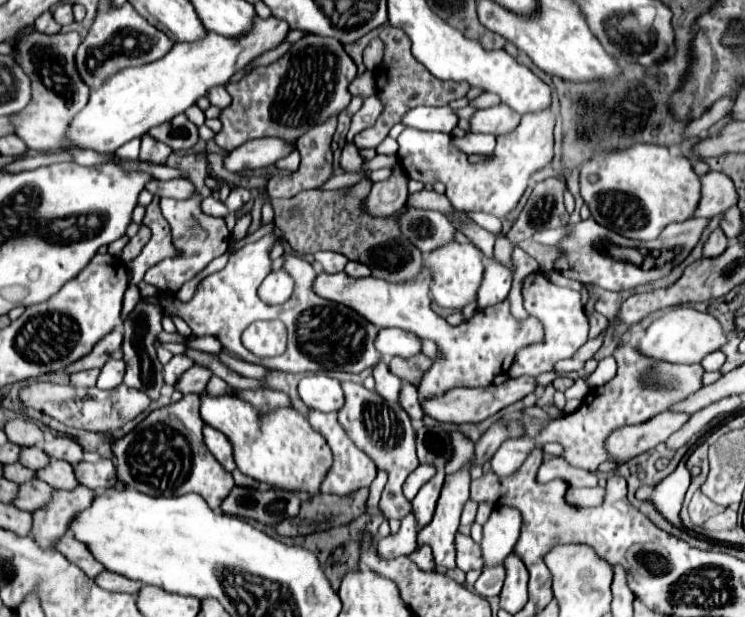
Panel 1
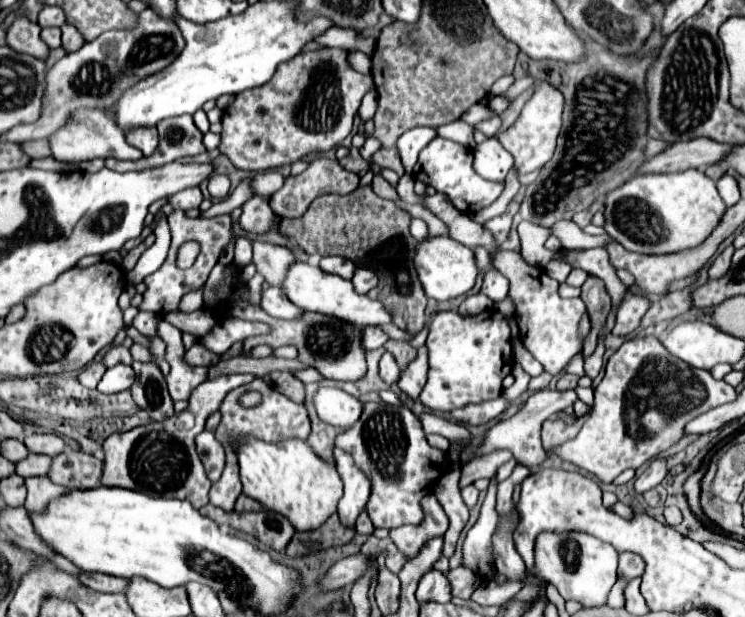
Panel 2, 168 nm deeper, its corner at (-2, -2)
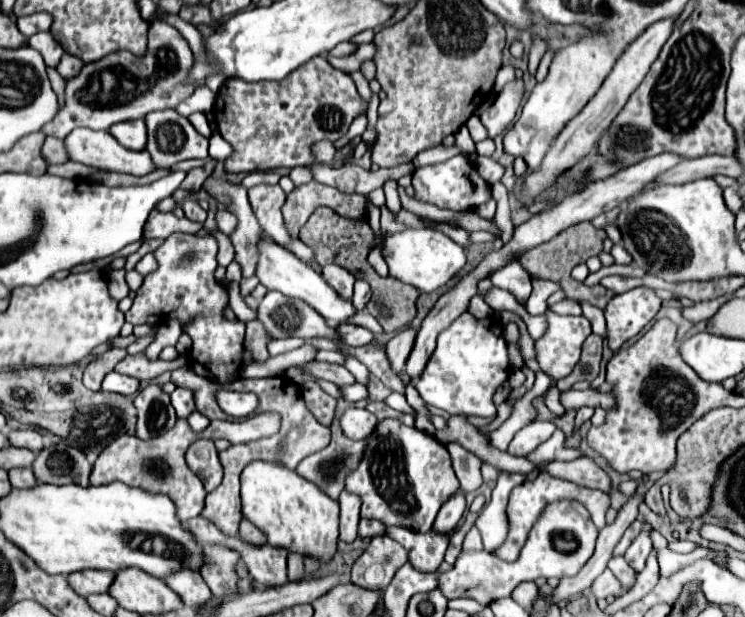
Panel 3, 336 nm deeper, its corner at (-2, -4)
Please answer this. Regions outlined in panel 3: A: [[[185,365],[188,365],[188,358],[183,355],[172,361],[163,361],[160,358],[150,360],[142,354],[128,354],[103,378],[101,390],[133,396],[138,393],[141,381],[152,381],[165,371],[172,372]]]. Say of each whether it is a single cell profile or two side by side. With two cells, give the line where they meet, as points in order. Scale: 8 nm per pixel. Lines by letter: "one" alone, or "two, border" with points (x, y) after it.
A: two, border (114, 370), (137, 378), (140, 381)

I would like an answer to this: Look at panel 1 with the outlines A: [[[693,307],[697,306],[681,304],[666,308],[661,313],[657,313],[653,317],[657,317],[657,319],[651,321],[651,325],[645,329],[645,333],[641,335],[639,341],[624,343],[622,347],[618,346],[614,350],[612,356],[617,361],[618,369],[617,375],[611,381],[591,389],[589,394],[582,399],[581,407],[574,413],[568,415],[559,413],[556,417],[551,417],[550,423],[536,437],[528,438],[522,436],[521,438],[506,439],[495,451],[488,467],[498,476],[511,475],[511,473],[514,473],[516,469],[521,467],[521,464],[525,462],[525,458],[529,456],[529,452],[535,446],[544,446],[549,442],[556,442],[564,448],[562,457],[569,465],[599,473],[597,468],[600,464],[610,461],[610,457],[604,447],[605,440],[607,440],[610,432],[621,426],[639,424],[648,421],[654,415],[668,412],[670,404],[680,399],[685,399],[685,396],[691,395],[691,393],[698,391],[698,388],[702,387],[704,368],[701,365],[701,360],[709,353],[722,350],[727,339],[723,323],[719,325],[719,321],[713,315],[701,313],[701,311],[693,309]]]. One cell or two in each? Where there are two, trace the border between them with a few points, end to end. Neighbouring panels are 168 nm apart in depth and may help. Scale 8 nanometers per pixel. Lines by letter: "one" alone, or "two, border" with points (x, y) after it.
A: two, border (635, 342), (634, 348), (643, 357), (649, 357), (655, 361), (700, 364)

